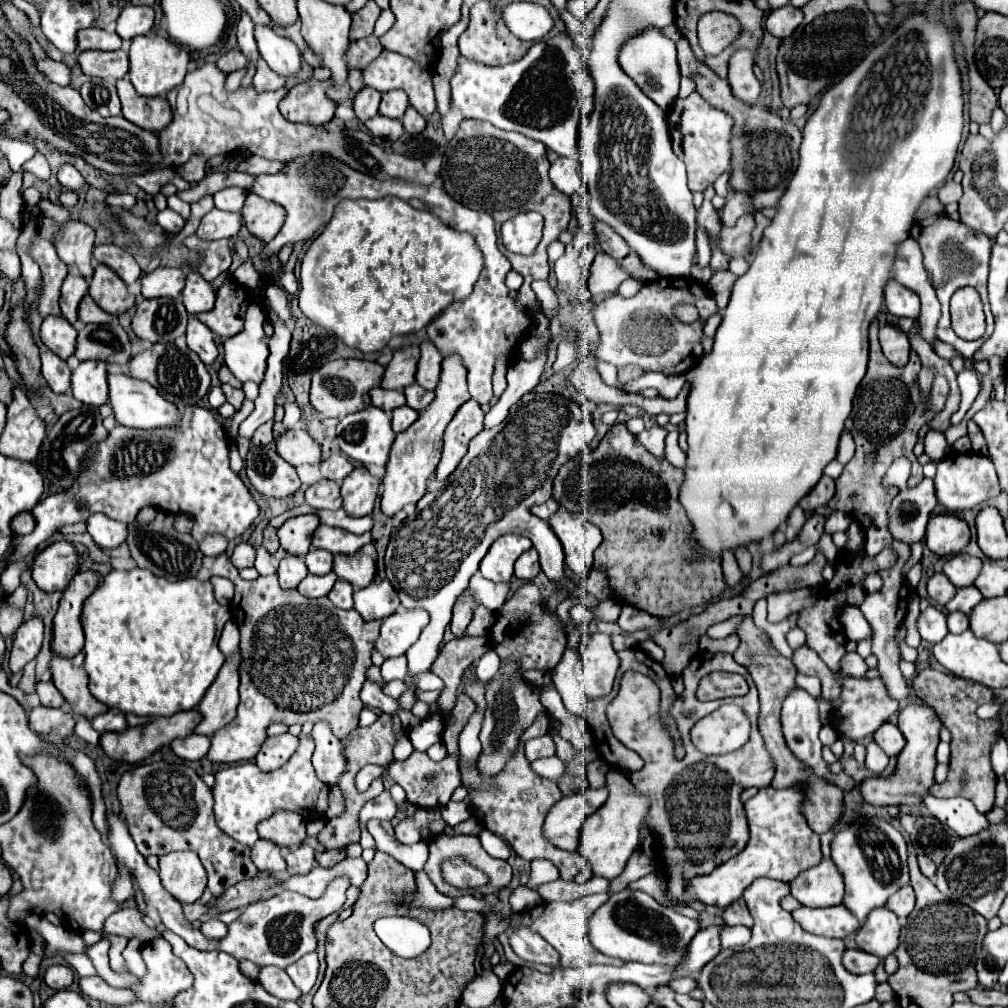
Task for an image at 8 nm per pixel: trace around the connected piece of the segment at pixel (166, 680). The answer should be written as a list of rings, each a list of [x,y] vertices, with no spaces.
[[[141,568],[111,570],[101,586],[85,600],[81,614],[85,630],[83,666],[89,674],[91,694],[109,708],[137,716],[173,716],[181,710],[193,710],[225,662],[217,640],[229,618],[231,612],[215,600],[211,582],[201,582],[197,578],[167,582]]]

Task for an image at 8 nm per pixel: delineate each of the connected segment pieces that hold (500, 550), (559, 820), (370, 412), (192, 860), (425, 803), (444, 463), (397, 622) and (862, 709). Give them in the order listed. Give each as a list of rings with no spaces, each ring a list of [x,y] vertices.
[[[505,534],[493,542],[481,564],[481,574],[491,582],[509,582],[515,560],[531,548],[531,540],[517,534]]]
[[[589,788],[561,798],[549,810],[545,820],[543,830],[547,840],[551,840],[555,846],[563,850],[577,850],[583,822],[595,810],[599,810],[599,806],[607,800],[607,796],[609,796],[607,788],[597,788],[597,790]]]
[[[375,406],[349,414],[337,424],[341,450],[361,466],[385,466],[393,440],[395,432],[391,430],[389,414]]]
[[[169,852],[159,858],[163,888],[181,904],[193,904],[207,886],[207,874],[195,852]]]
[[[414,750],[411,756],[403,762],[391,762],[387,768],[379,768],[379,766],[365,766],[357,778],[355,778],[355,784],[357,784],[357,790],[359,792],[365,792],[369,788],[369,784],[375,780],[375,778],[381,778],[389,774],[389,778],[399,784],[405,792],[407,792],[407,798],[411,804],[415,806],[421,806],[421,808],[443,808],[453,790],[461,786],[461,776],[459,776],[459,764],[457,764],[457,756],[451,756],[447,754],[441,762],[435,762],[429,758],[426,752],[420,752]]]
[[[475,400],[465,402],[453,420],[449,422],[445,430],[445,444],[443,444],[443,456],[437,466],[437,480],[447,480],[449,474],[459,466],[461,458],[467,454],[467,446],[473,436],[477,436],[483,430],[483,418],[485,412]]]
[[[401,608],[393,616],[387,616],[381,624],[381,636],[377,638],[377,650],[385,658],[401,656],[419,638],[421,630],[427,626],[427,612],[421,608]]]
[[[845,678],[841,700],[843,700],[843,704],[835,712],[833,726],[837,728],[837,732],[841,736],[849,736],[851,740],[871,736],[899,708],[899,704],[887,696],[887,690],[885,690],[881,678]]]

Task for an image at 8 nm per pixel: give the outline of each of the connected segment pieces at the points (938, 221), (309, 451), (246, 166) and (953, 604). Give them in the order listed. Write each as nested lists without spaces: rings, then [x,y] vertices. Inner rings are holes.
[[[939,214],[935,218],[927,218],[923,222],[915,222],[911,228],[911,238],[915,238],[923,250],[923,264],[927,268],[927,272],[931,274],[931,282],[935,286],[937,298],[941,302],[941,318],[937,324],[937,338],[951,344],[963,358],[971,360],[973,354],[979,350],[979,346],[993,334],[993,314],[989,310],[988,293],[987,292],[987,272],[989,272],[989,254],[991,254],[991,240],[983,234],[973,232],[971,228],[965,228],[961,222],[953,222],[949,220],[945,214]],[[959,286],[973,286],[980,292],[981,300],[986,315],[986,331],[983,338],[975,340],[975,342],[967,342],[961,340],[953,330],[951,330],[951,322],[949,322],[949,298],[951,294],[959,288]]]
[[[293,428],[283,432],[275,440],[277,452],[291,466],[301,464],[319,464],[321,462],[321,446],[319,442],[303,428]]]
[[[249,156],[247,160],[243,160],[237,170],[241,172],[249,172],[249,174],[275,174],[281,172],[285,168],[283,162],[275,162],[275,160],[265,160],[261,156]]]
[[[965,586],[965,588],[959,588],[957,594],[947,602],[947,610],[953,612],[953,610],[959,610],[959,612],[965,612],[969,614],[973,610],[975,604],[979,604],[983,600],[981,592],[975,588],[975,586]]]

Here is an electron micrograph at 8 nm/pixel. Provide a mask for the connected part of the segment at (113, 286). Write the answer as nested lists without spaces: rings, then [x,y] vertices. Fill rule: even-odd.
[[[103,264],[95,268],[89,294],[95,300],[95,304],[99,304],[99,308],[107,310],[111,316],[121,316],[123,312],[135,306],[135,296],[127,292],[125,282]]]

